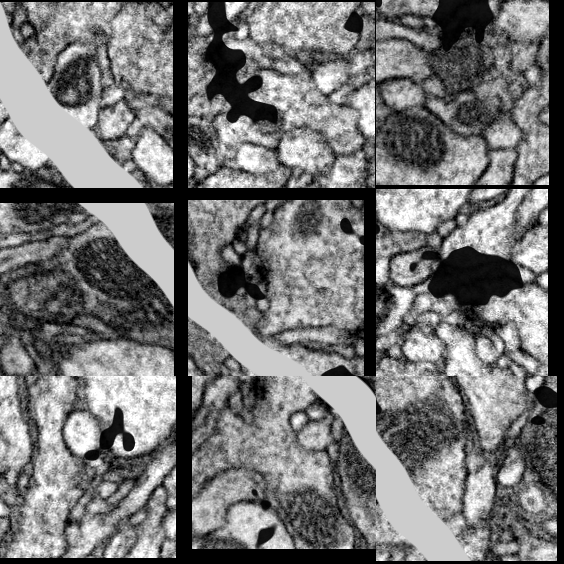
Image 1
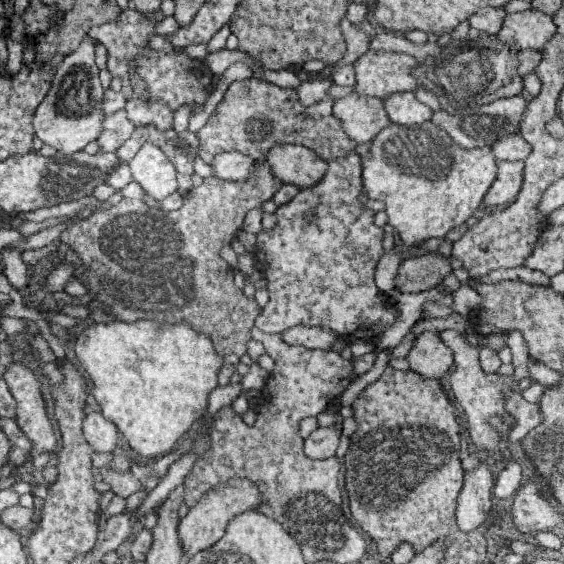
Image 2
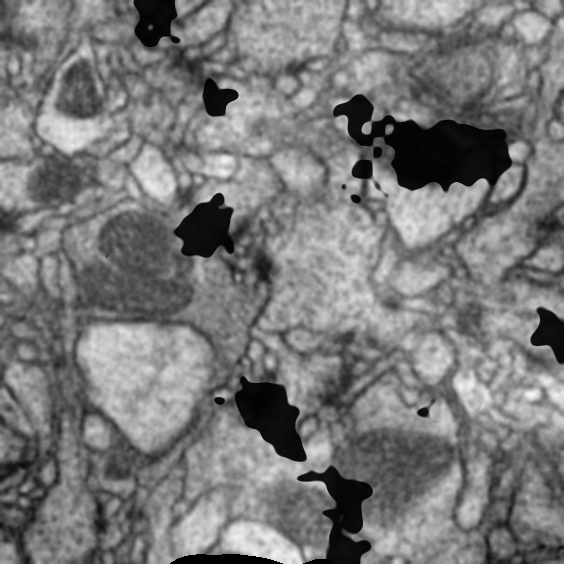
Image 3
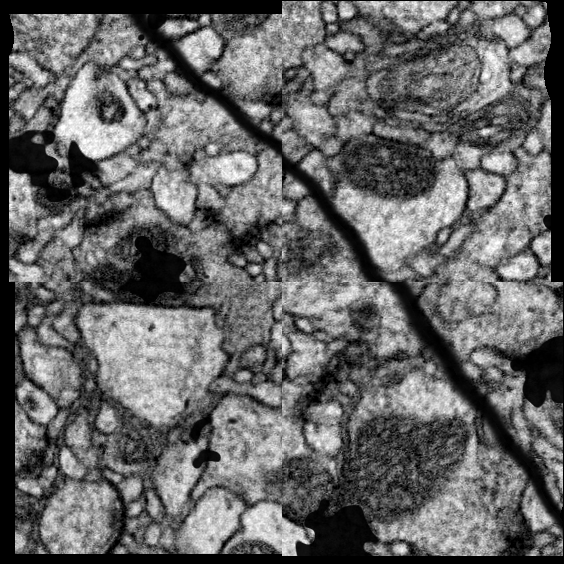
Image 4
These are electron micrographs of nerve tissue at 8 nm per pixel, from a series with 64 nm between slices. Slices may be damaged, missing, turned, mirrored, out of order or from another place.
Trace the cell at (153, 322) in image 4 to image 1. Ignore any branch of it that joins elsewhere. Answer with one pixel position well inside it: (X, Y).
(139, 376)

